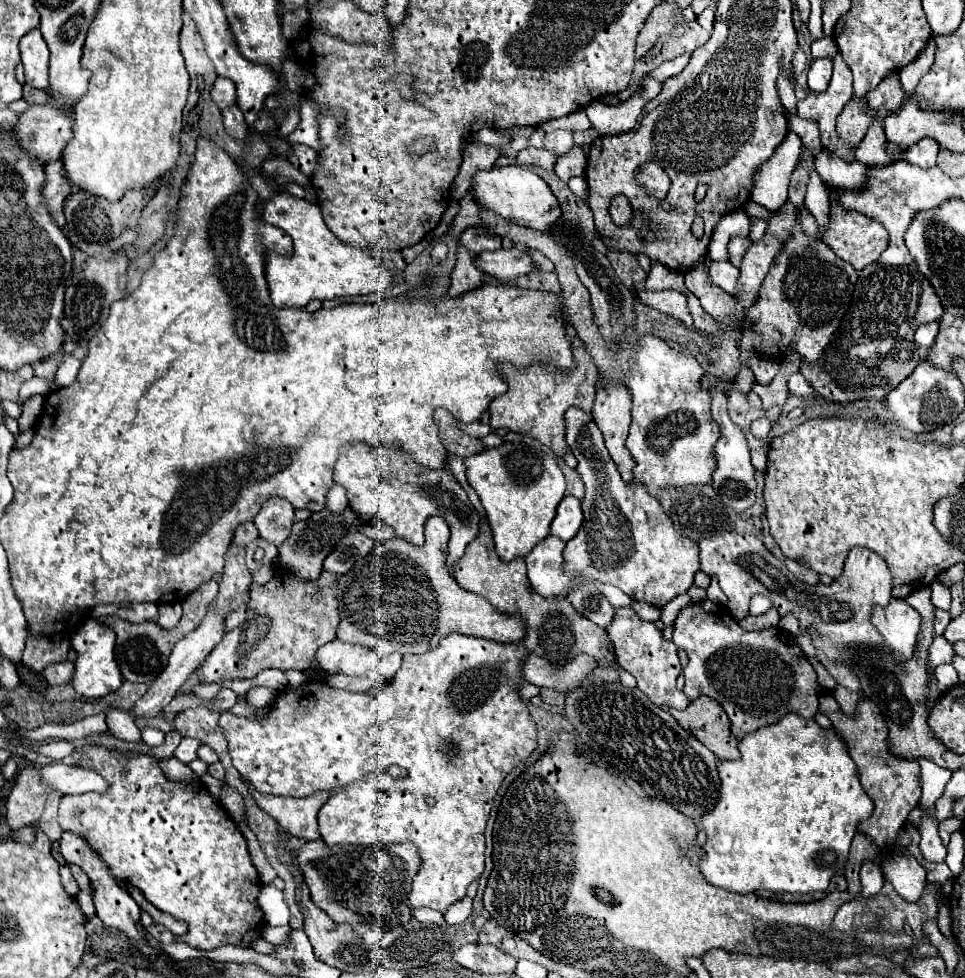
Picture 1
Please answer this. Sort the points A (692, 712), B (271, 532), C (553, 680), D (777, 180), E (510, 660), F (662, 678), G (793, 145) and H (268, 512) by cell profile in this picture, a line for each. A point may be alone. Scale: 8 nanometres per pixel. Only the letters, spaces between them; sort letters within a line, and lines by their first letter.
A
B H
C
D G
E
F

